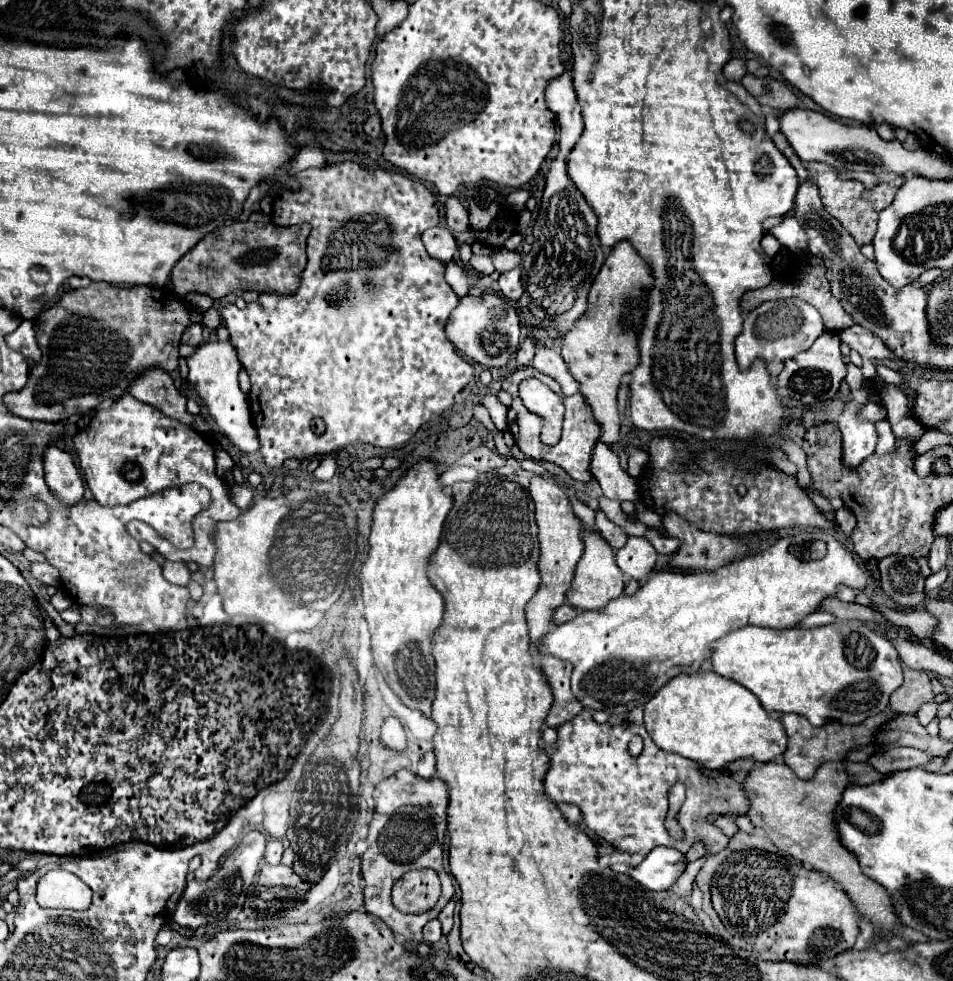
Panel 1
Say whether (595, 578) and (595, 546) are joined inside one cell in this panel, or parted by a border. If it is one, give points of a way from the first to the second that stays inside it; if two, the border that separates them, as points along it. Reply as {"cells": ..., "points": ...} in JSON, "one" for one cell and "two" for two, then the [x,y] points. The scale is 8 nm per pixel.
{"cells":"one","points":[[596,562]]}

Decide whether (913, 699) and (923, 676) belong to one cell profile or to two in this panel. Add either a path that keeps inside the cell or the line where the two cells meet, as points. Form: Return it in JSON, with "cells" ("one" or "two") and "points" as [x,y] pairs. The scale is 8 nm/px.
{"cells":"one","points":[[912,687]]}

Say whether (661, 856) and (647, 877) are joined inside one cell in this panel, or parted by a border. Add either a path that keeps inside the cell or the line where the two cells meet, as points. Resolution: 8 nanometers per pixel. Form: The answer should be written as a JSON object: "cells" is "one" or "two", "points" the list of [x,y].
{"cells":"one","points":[[651,867]]}

